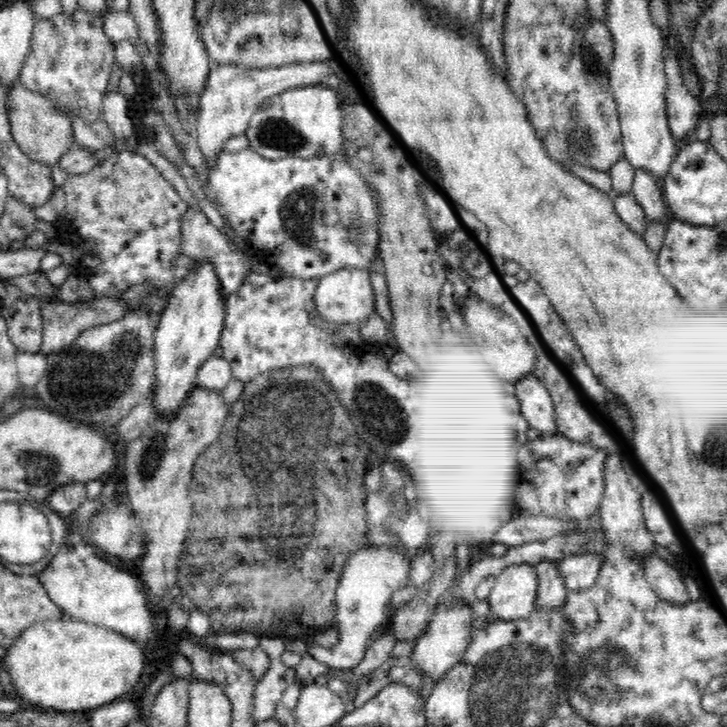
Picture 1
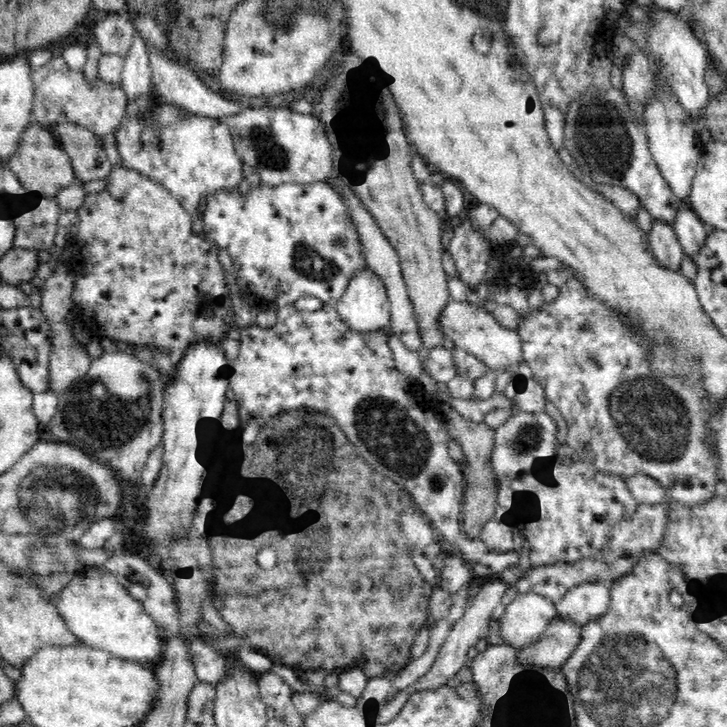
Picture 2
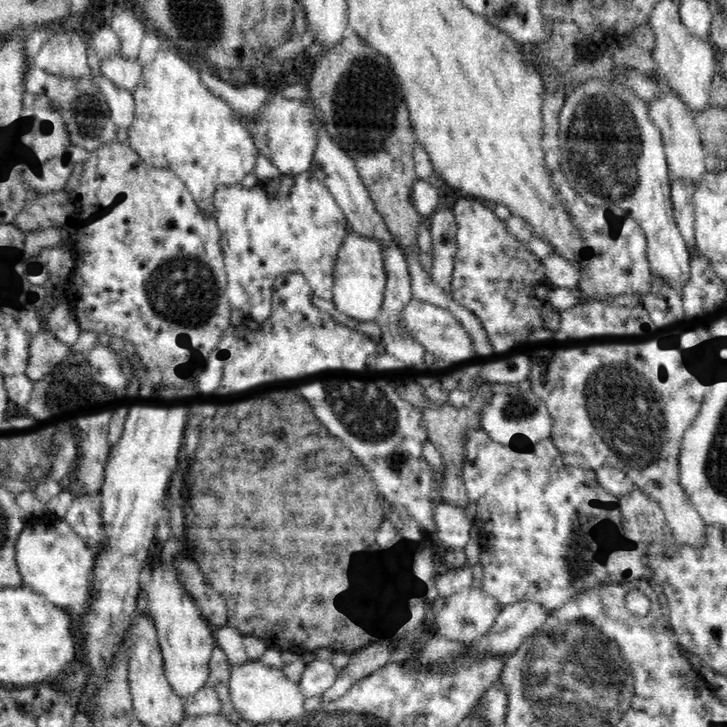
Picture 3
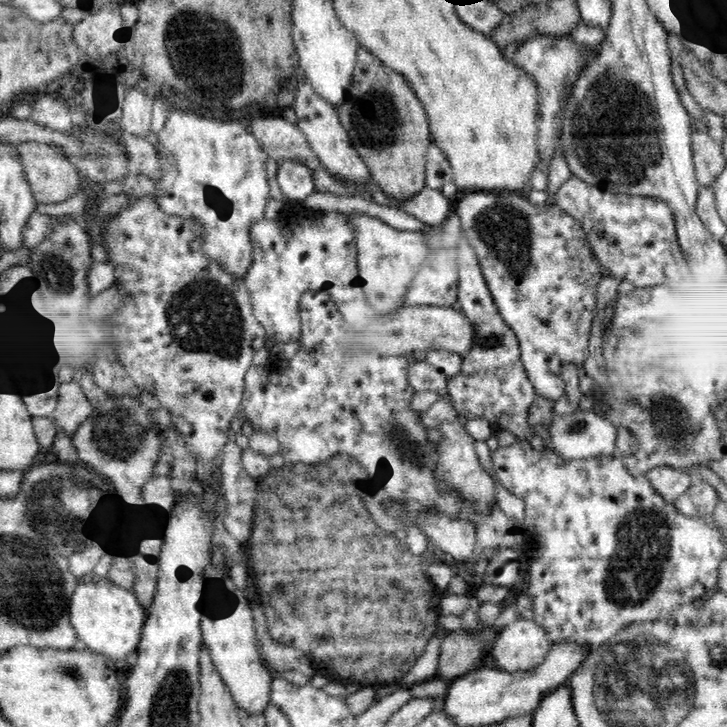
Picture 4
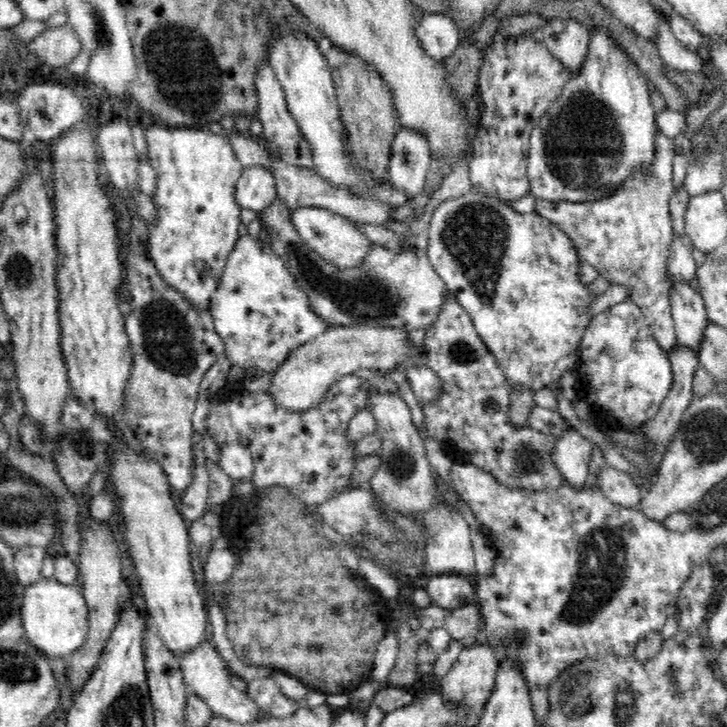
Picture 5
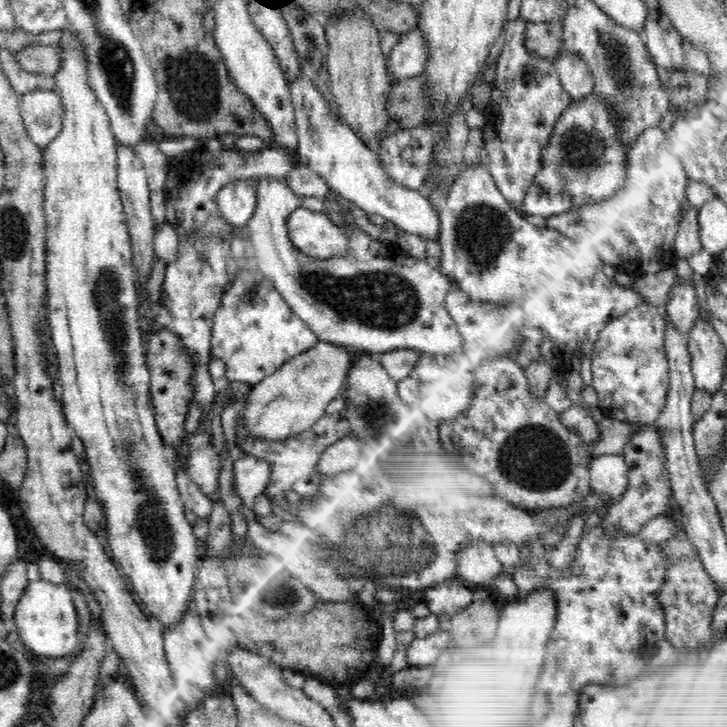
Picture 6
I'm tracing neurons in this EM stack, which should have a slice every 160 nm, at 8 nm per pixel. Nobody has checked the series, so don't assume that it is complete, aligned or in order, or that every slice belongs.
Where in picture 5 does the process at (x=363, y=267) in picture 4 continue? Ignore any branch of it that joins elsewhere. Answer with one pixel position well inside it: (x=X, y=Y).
(x=336, y=239)

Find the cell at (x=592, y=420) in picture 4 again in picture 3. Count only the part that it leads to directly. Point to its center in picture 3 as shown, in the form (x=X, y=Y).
(x=518, y=420)

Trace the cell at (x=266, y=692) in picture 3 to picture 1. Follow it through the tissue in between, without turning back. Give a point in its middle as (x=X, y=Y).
(x=319, y=709)

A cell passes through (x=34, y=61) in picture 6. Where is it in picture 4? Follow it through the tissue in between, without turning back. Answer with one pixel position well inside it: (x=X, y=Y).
(x=99, y=35)

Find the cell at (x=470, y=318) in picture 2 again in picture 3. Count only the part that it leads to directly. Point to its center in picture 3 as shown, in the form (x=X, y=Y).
(x=437, y=329)

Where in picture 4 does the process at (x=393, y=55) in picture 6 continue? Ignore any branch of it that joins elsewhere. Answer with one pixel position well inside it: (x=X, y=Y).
(x=484, y=16)

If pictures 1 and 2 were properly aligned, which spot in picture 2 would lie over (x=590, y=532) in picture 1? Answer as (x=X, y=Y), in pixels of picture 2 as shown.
(x=604, y=542)

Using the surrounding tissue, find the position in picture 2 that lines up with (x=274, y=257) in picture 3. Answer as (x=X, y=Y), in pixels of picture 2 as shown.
(x=282, y=276)

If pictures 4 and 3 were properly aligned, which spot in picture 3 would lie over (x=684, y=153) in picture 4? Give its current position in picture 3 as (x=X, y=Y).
(x=670, y=176)

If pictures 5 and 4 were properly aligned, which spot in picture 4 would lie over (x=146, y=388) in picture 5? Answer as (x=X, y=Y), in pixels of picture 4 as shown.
(x=185, y=391)

